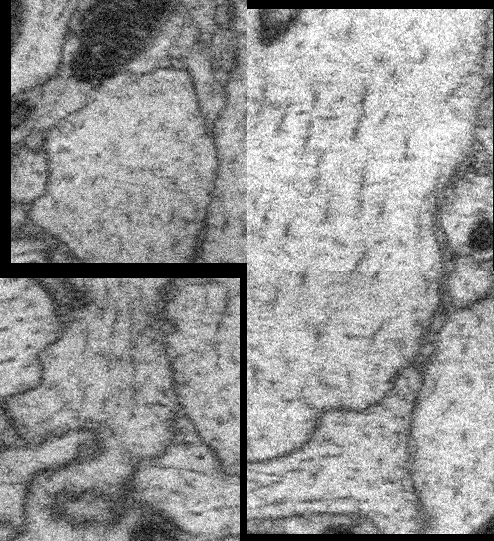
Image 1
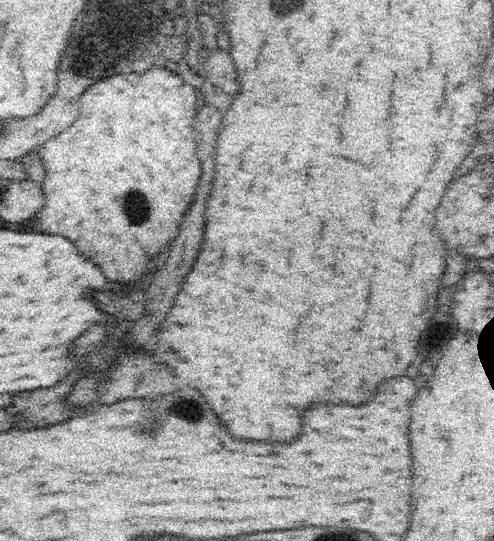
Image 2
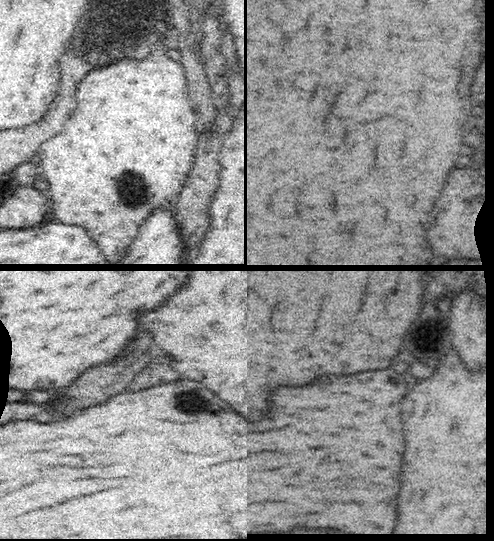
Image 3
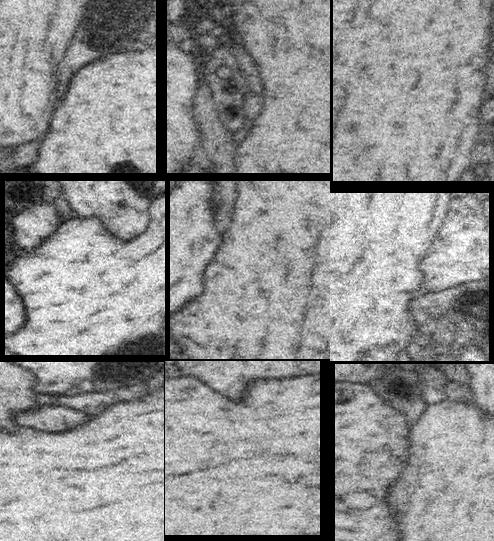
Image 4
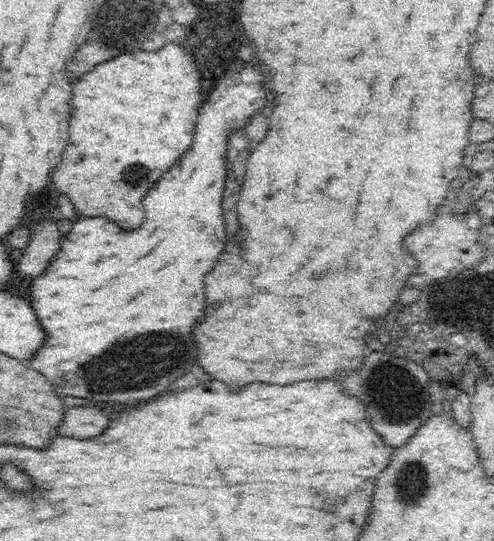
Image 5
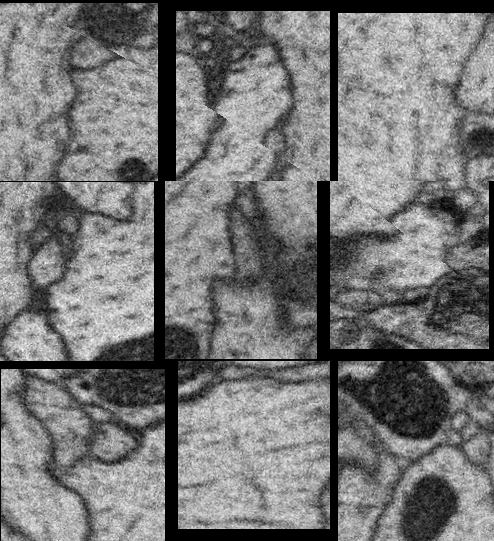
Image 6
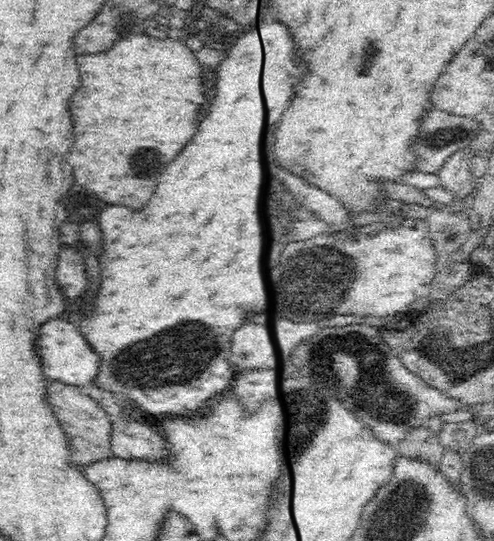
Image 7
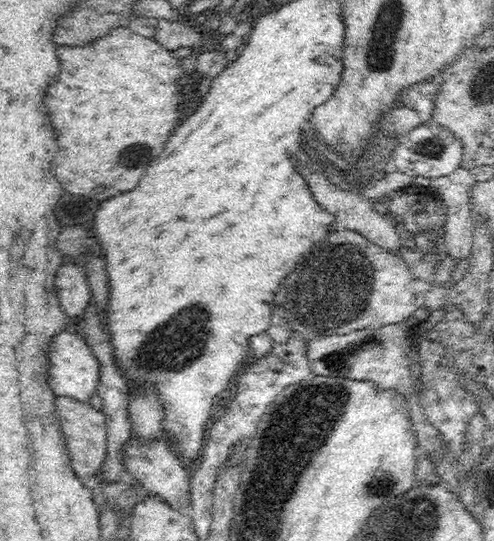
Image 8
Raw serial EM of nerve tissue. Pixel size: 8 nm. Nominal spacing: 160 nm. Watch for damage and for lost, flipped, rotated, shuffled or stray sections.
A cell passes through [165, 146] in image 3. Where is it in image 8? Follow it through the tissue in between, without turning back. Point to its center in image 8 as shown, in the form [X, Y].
[116, 105]

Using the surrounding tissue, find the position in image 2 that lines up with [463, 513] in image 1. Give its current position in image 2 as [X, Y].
[463, 520]

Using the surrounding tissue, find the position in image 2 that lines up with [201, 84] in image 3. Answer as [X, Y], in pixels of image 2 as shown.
[205, 91]

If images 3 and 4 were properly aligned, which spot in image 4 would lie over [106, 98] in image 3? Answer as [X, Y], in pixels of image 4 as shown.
[100, 98]

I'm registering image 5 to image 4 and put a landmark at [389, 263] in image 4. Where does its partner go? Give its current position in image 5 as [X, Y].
[394, 251]

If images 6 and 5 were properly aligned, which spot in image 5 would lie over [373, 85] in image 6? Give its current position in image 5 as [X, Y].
[372, 81]

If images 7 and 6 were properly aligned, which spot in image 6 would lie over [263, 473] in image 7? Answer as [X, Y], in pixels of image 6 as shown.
[269, 473]

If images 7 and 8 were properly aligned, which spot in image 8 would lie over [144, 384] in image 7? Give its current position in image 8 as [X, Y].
[134, 382]

